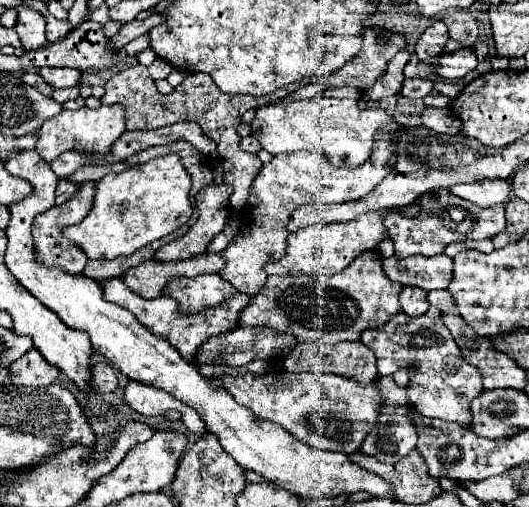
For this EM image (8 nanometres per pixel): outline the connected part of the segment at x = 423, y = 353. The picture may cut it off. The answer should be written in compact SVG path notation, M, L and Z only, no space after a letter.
M427 312L419 318L397 314L385 326L365 330L361 334L361 342L375 352L381 376L389 376L403 366L413 366L417 370L407 386L407 396L419 414L441 418L445 422L457 422L461 426L469 424L469 402L483 390L483 378L479 378L479 370L467 364L459 354L459 346L455 346L451 332L443 326L439 312Z

